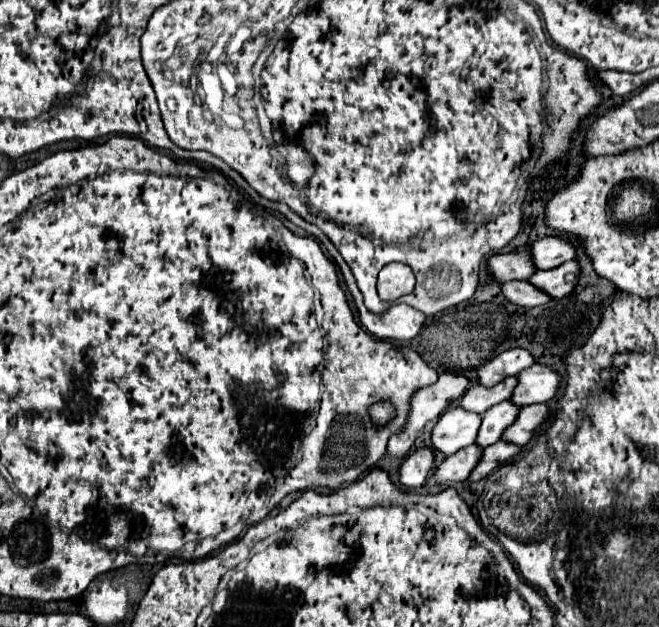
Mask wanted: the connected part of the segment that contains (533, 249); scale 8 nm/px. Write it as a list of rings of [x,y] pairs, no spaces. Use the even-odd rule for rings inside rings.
[[[544,237],[540,241],[534,241],[528,247],[528,251],[530,251],[532,263],[538,271],[554,269],[576,257],[576,249],[564,237]]]

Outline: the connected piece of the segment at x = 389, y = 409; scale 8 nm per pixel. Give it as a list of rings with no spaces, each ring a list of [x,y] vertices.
[[[376,403],[374,407],[370,407],[370,417],[374,423],[382,425],[394,417],[394,407],[390,403]]]

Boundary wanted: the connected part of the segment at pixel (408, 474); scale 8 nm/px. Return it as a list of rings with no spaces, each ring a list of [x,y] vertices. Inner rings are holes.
[[[418,449],[410,455],[406,455],[400,469],[398,469],[398,473],[400,473],[398,483],[404,487],[410,487],[410,489],[424,485],[432,465],[434,465],[434,451],[432,449]]]

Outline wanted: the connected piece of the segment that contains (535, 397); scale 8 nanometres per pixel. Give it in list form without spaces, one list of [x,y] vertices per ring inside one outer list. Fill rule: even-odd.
[[[536,363],[534,367],[520,371],[516,379],[518,387],[514,387],[514,395],[510,397],[510,401],[518,407],[548,403],[560,387],[560,377],[556,375],[556,371],[542,363]]]

